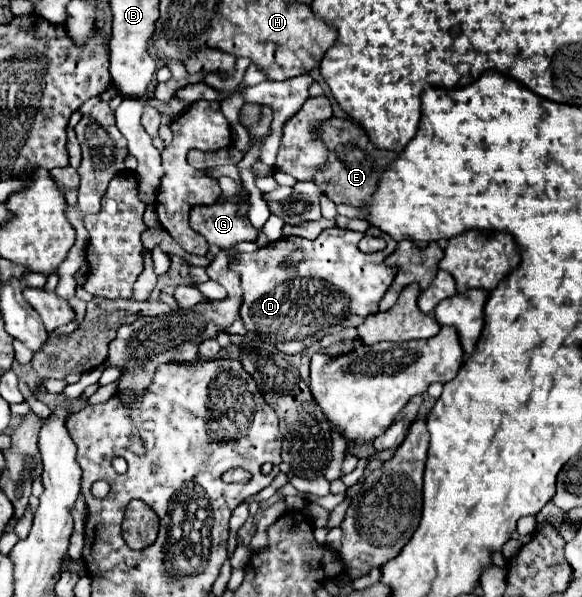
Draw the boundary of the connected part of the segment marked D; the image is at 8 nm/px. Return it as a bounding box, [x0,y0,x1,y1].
[233,227,397,353]

